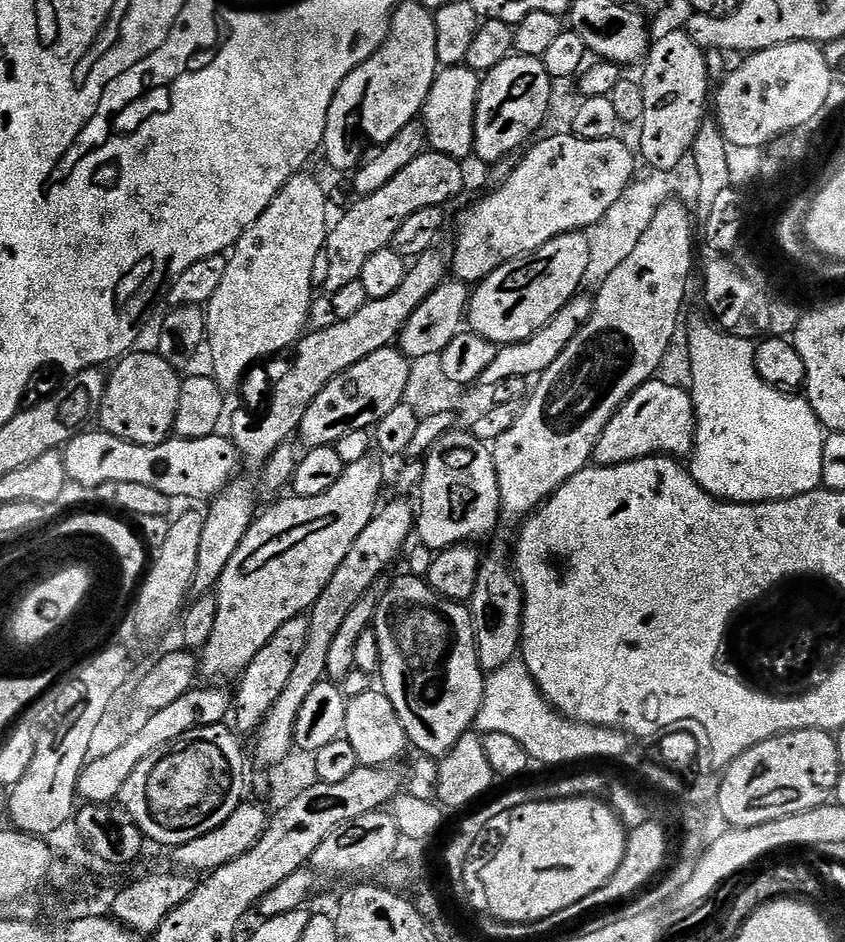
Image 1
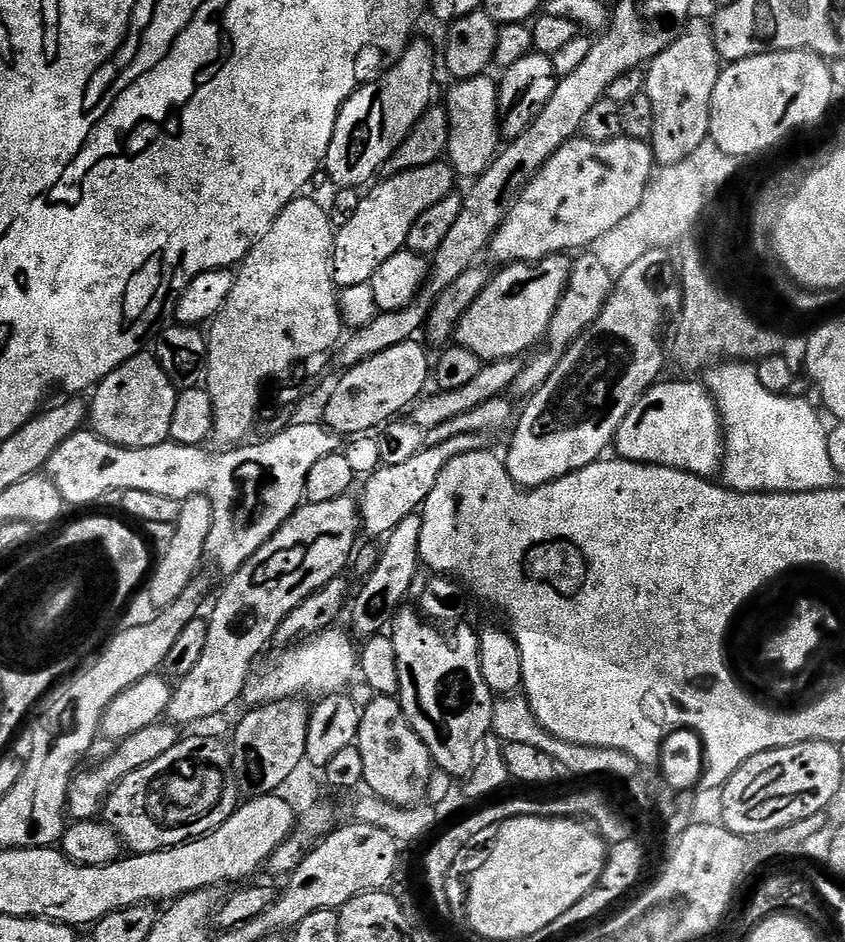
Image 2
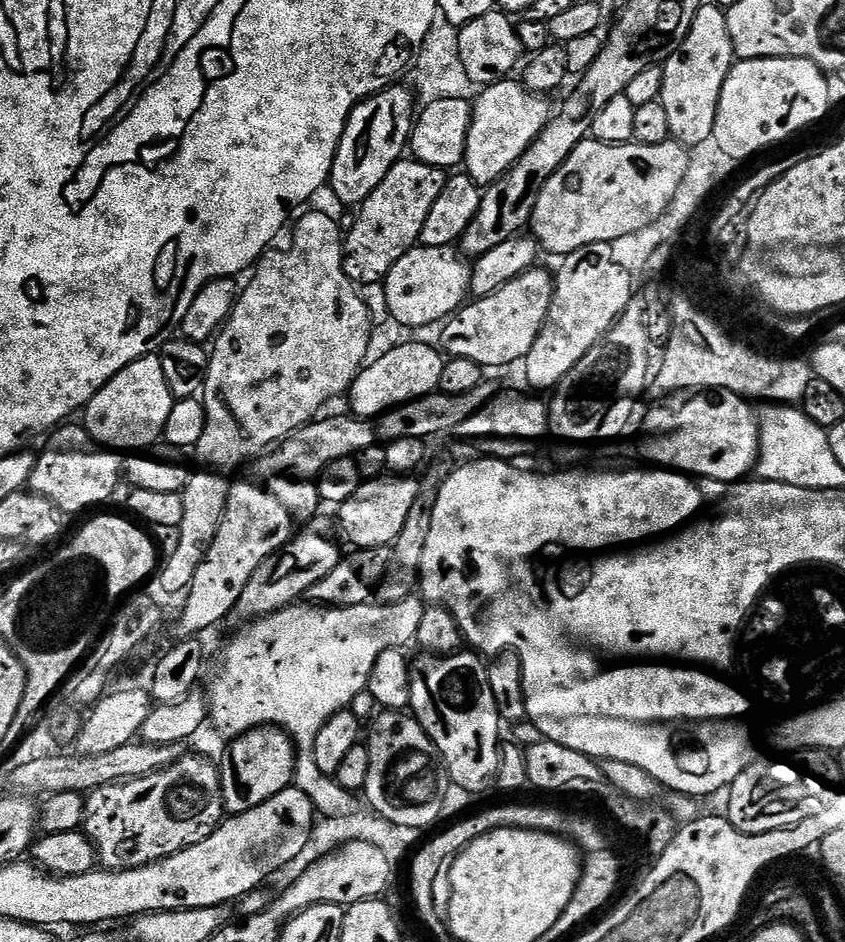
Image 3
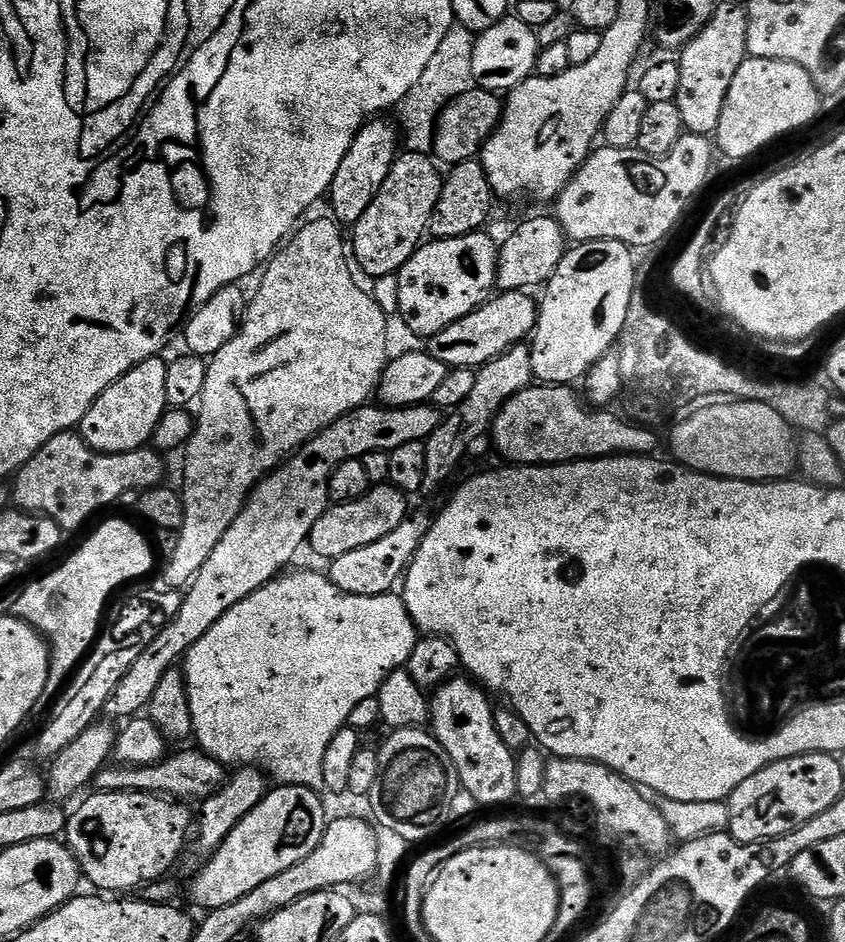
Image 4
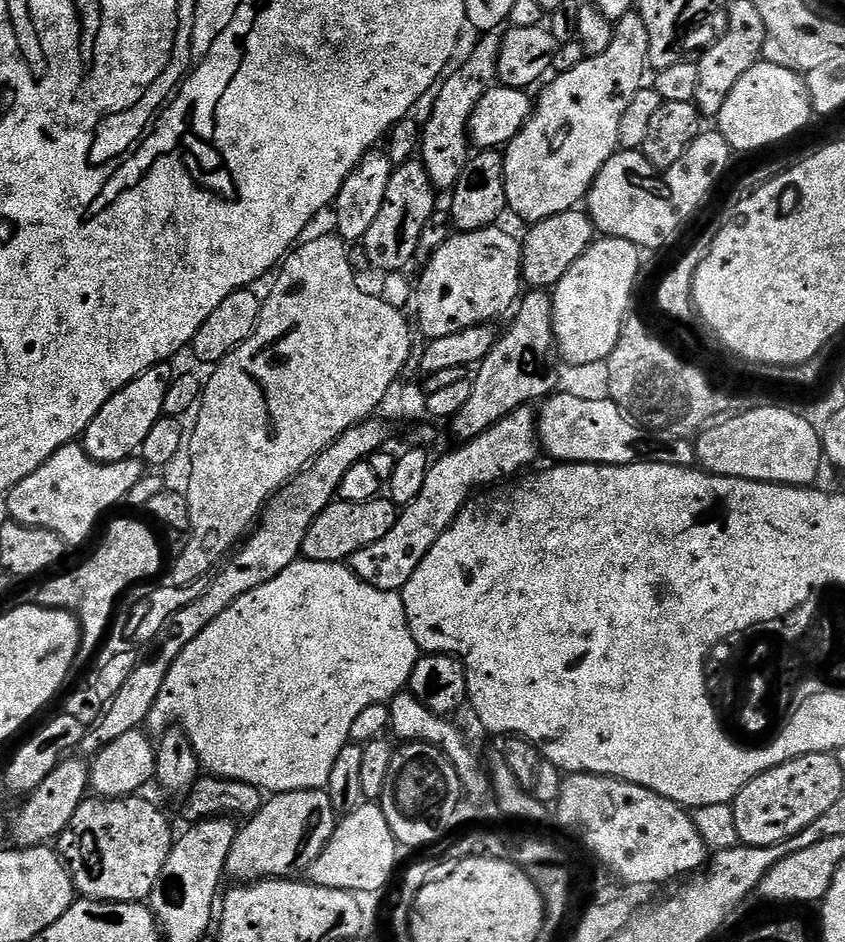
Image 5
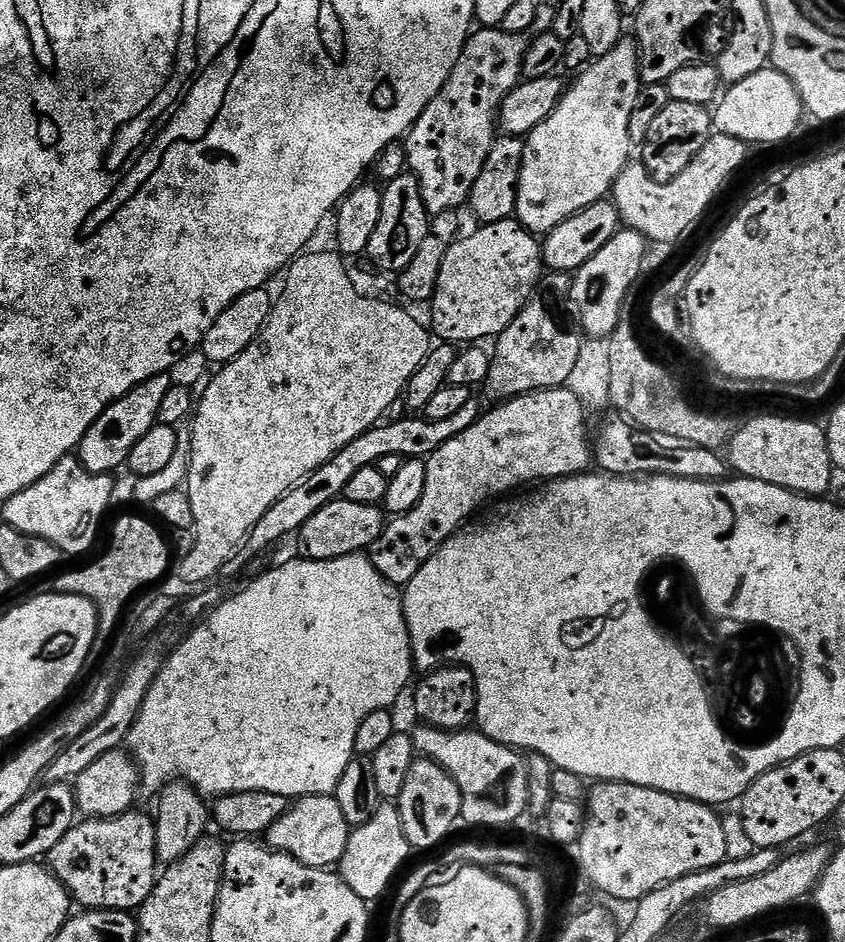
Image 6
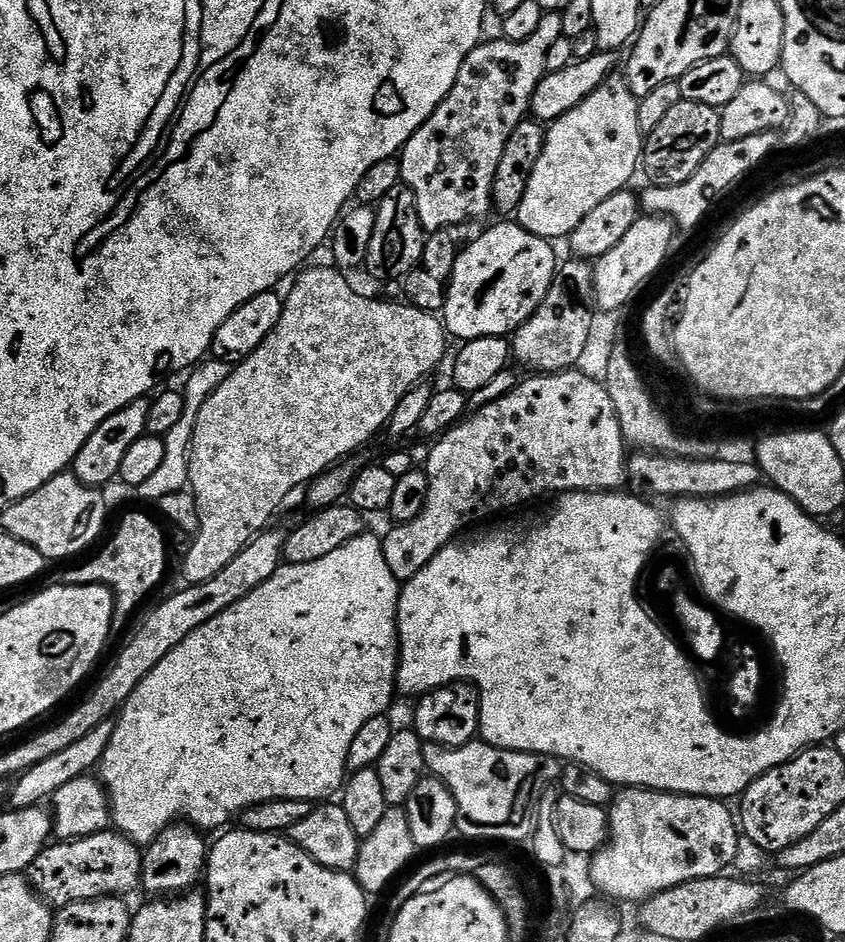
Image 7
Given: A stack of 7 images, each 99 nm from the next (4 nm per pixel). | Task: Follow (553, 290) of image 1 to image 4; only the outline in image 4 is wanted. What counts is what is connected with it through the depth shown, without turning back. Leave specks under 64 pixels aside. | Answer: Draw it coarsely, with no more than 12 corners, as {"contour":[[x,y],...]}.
{"contour":[[527,291],[500,292],[427,337],[453,368],[480,369],[536,328]]}

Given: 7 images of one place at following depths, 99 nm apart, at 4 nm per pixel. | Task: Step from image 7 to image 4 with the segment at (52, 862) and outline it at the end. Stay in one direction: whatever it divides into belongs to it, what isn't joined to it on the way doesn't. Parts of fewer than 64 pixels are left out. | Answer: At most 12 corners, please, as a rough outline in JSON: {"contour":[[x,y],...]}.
{"contour":[[97,792],[66,820],[85,881],[128,894],[167,877],[191,807]]}

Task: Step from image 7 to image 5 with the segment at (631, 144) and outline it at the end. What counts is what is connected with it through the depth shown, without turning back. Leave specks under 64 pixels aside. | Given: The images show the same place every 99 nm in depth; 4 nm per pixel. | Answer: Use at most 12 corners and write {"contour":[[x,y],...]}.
{"contour":[[639,11],[502,152],[509,213],[573,211],[650,68]]}

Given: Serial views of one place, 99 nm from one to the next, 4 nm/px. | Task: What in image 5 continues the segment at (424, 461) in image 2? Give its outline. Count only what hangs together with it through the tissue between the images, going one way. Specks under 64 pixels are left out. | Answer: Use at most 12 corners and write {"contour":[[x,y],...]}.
{"contour":[[337,499],[314,518],[303,559],[344,562],[394,530],[397,505]]}

